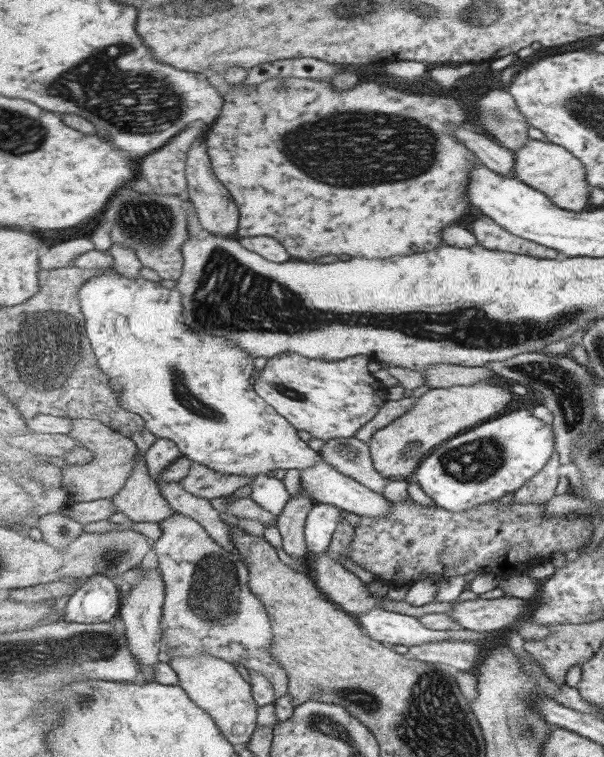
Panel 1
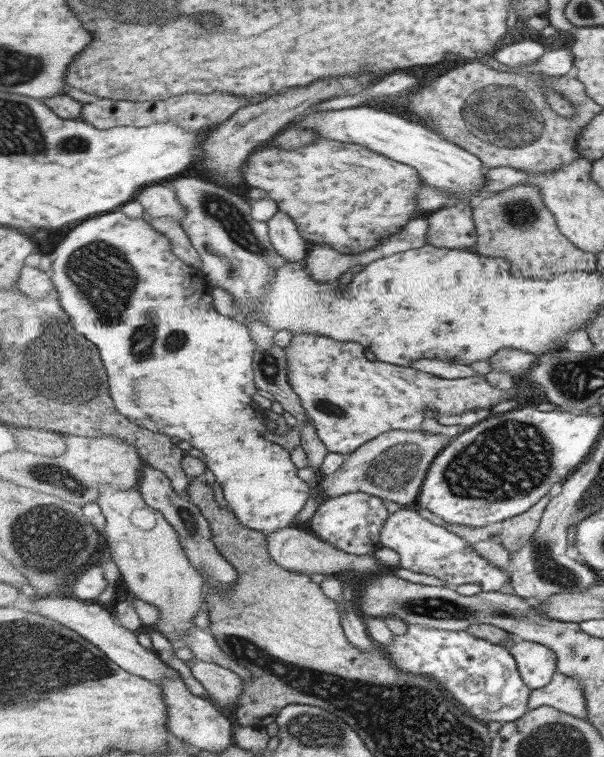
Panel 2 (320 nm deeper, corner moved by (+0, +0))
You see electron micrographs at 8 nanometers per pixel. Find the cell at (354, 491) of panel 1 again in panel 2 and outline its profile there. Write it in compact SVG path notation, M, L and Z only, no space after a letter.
M406 507L389 517L382 530L381 546L392 548L400 554L400 567L439 577L452 587L476 584L485 592L497 592L511 583L510 573L505 572L506 570L499 565L494 565L490 560L485 560L471 548L465 538L449 532L447 528L433 524L429 519Z

